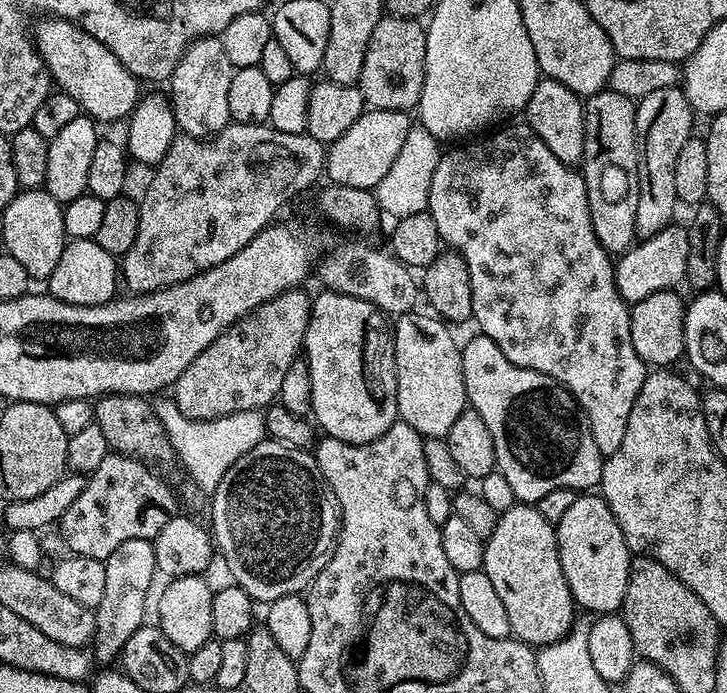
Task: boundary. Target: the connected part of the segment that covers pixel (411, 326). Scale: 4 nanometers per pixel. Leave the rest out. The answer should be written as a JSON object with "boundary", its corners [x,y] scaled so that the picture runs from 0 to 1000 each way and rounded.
{"boundary":[[[568,447],[543,457],[542,511],[545,512],[546,602],[576,629],[615,631],[619,615],[644,583],[633,527],[634,498],[622,486],[623,475],[587,449]]]}

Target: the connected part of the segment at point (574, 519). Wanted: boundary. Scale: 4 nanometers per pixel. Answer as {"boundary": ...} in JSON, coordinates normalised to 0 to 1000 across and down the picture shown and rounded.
{"boundary":[[[824,713],[794,714],[790,730],[779,736],[779,743],[762,760],[773,828],[779,828],[788,866],[813,886],[851,885],[858,876],[869,802],[831,717]]]}

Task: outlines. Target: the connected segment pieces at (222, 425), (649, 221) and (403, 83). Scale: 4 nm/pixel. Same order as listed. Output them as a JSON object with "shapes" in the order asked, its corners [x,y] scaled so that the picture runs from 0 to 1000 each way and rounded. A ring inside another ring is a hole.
{"shapes":[[[[226,574],[210,576],[208,586],[212,592],[212,597],[217,603],[217,609],[223,609],[223,620],[231,633],[231,646],[235,648],[235,651],[242,651],[242,658],[248,662],[249,672],[259,680],[260,690],[264,691],[282,713],[296,710],[300,696],[305,696],[311,678],[316,678],[316,672],[322,672],[322,667],[327,667],[327,661],[333,661],[333,655],[344,655],[344,649],[349,649],[349,644],[355,644],[369,629],[362,593],[333,592],[327,597],[311,597],[311,603],[261,606],[256,597],[250,597],[250,592],[245,592],[241,576],[220,576]]],[[[919,126],[895,131],[878,144],[875,152],[875,219],[880,225],[878,234],[878,303],[872,309],[872,326],[876,342],[887,343],[905,338],[916,325],[926,322],[924,312],[933,302],[933,290],[927,280],[927,228],[933,228],[942,205],[953,201],[952,172],[955,163],[944,141],[939,126]]],[[[534,20],[520,32],[520,38],[514,38],[514,49],[509,49],[509,66],[503,66],[503,89],[498,89],[492,123],[508,157],[561,162],[576,152],[583,123],[587,53],[585,36],[576,27]]]]}

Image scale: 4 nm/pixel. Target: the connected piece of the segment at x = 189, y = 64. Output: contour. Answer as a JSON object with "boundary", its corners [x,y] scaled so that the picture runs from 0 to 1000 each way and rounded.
{"boundary":[[[274,55],[259,65],[234,117],[234,140],[242,183],[254,196],[290,199],[315,179],[316,113],[322,100],[301,55]]]}

